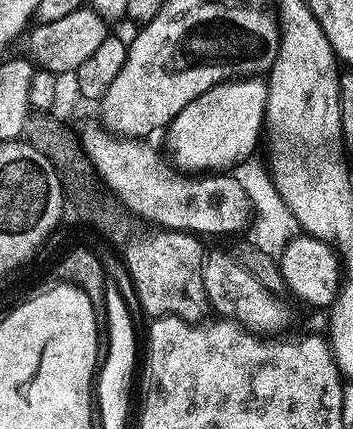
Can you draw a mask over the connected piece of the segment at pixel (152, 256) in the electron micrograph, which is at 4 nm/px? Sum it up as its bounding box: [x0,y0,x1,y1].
[123,228,211,323]

